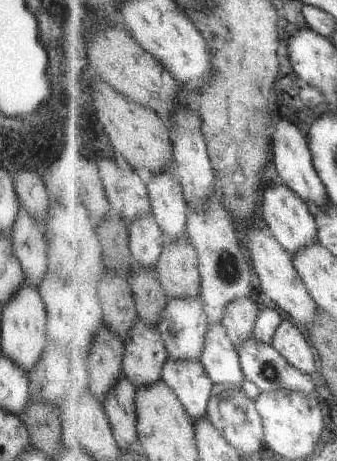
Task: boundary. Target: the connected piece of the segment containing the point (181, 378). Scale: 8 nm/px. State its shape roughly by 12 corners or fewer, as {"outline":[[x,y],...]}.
{"outline":[[167,359],[162,380],[194,422],[215,384],[201,361]]}

